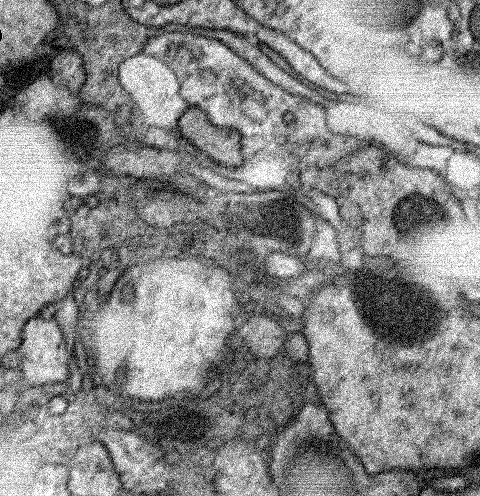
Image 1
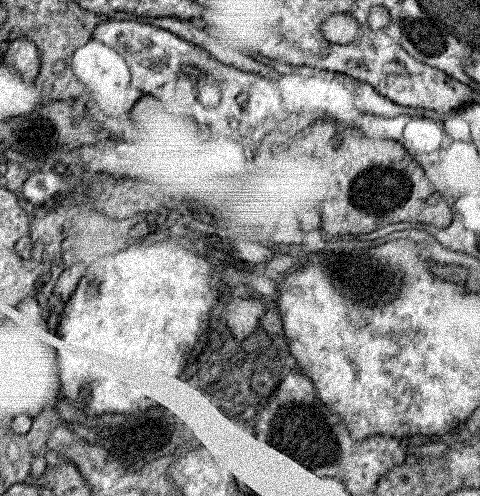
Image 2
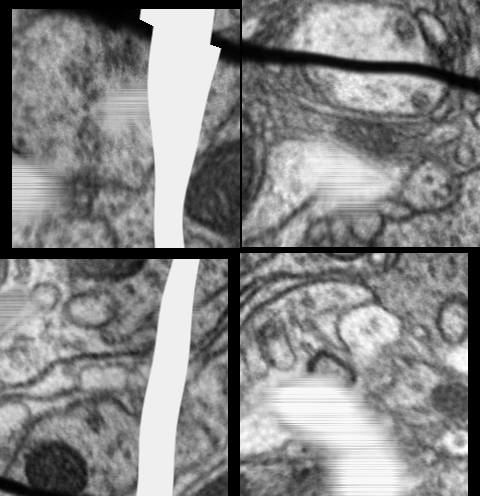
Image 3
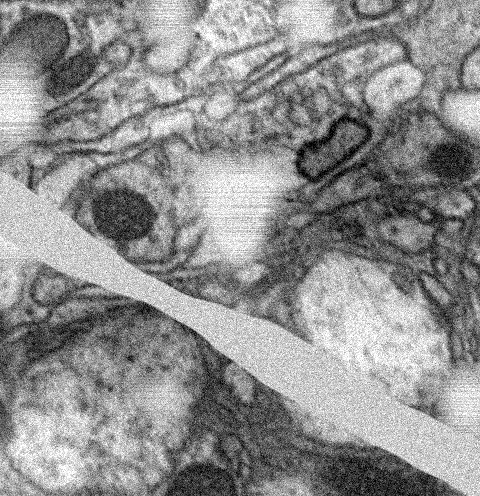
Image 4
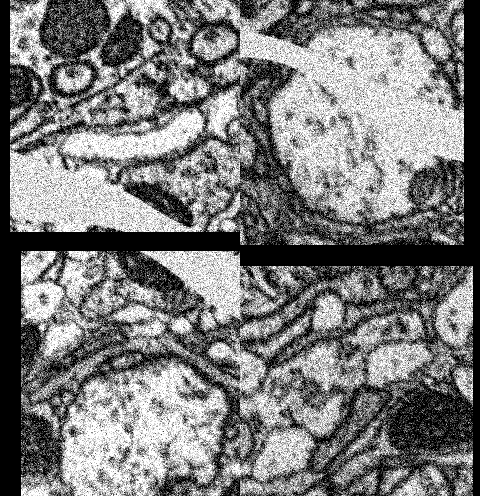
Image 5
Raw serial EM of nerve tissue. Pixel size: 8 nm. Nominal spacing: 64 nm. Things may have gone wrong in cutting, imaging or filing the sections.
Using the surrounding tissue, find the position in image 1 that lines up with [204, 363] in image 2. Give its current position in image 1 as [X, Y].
[227, 382]

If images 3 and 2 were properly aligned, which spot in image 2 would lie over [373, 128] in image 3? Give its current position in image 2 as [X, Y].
[129, 432]

